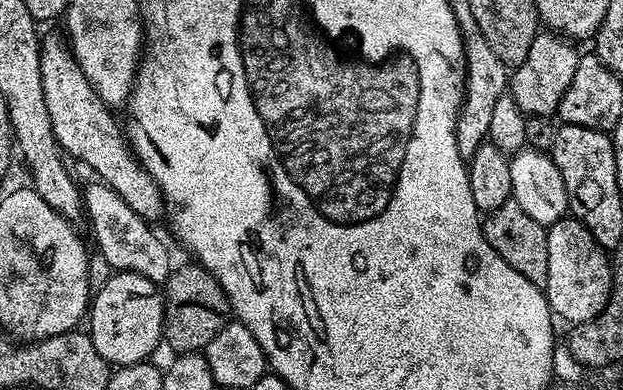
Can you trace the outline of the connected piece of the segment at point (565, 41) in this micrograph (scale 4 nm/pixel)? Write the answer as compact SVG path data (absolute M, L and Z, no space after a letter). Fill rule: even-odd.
M539 32L528 48L524 64L513 67L508 78L508 93L514 97L523 114L532 118L544 118L553 115L560 100L576 76L580 50L571 39L558 32Z

